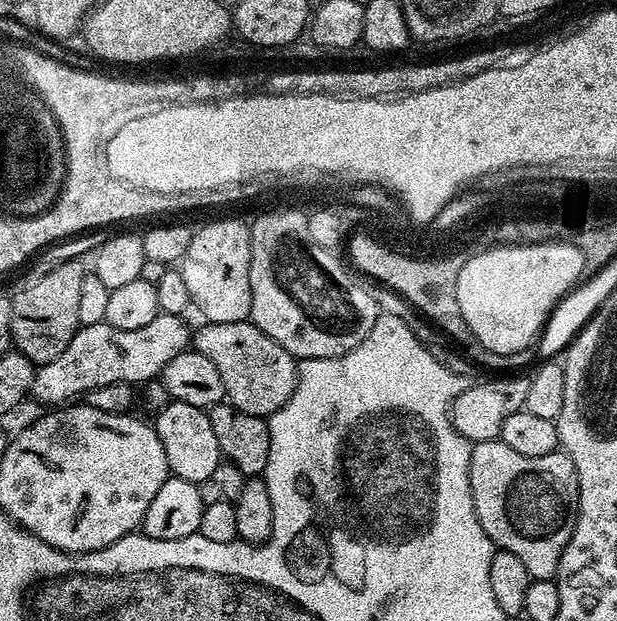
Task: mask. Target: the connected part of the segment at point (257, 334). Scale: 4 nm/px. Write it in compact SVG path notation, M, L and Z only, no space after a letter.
M239 320L238 322L218 322L210 324L201 323L201 328L194 332L195 351L206 354L210 362L218 369L218 378L222 378L224 395L227 403L233 404L242 414L254 414L255 416L269 417L273 416L294 394L296 389L296 369L298 361L295 356L291 356L285 348L278 346L274 338L265 334L257 324L248 320Z

